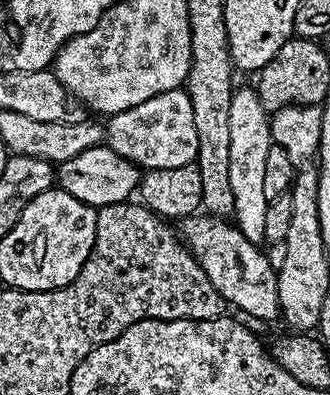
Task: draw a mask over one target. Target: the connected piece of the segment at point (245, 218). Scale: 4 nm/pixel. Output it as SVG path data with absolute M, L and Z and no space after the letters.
M238 87L231 98L231 194L235 197L232 219L237 229L252 244L260 245L265 240L267 226L267 206L270 200L263 187L267 150L273 142L269 132L270 113L266 112L263 102L257 96L256 87Z

